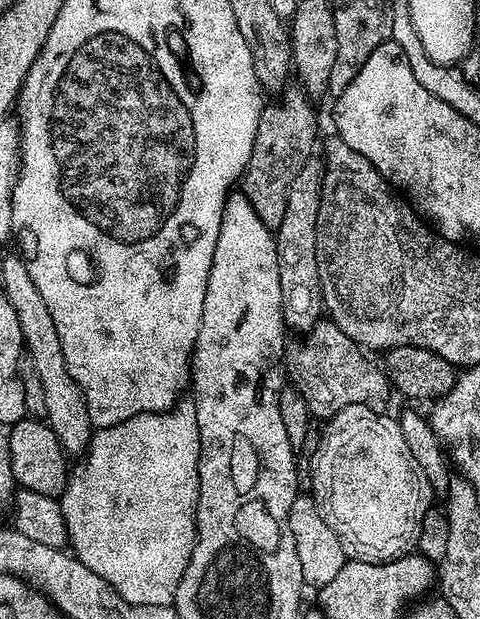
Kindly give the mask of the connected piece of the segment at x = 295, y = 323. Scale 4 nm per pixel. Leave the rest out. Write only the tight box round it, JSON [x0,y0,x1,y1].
[276,158,326,334]

